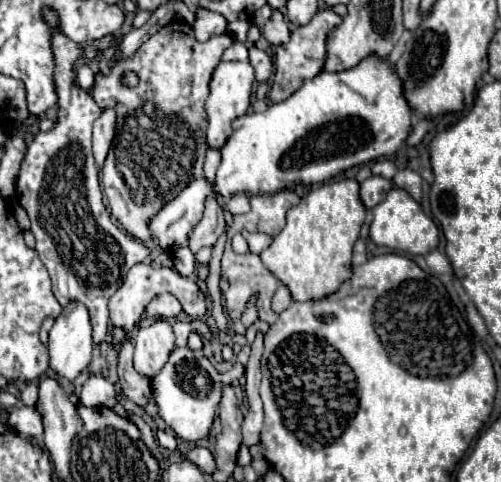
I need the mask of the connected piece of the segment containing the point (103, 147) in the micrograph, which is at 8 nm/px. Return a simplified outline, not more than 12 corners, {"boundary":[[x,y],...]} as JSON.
{"boundary":[[105,109],[93,125],[93,155],[99,169],[115,137],[115,111]]}

